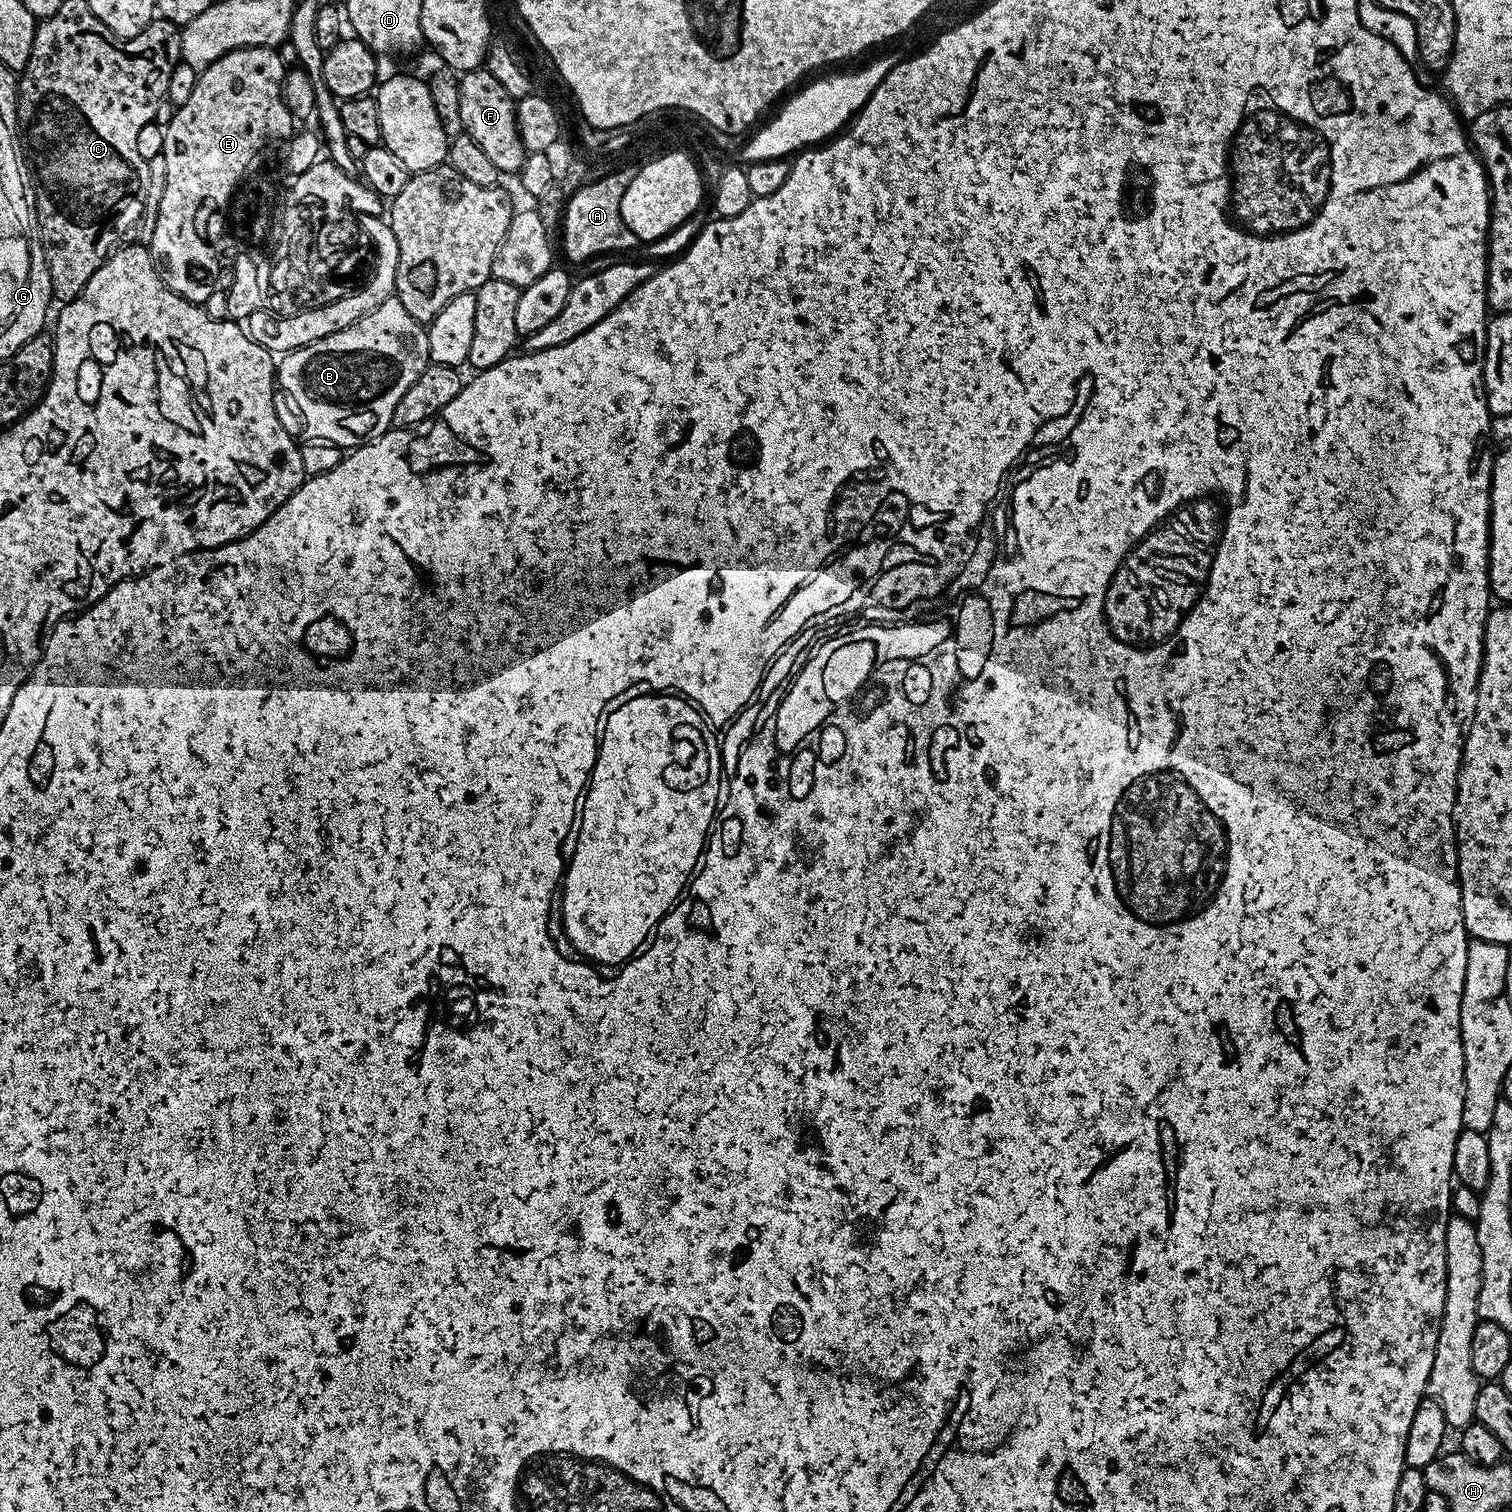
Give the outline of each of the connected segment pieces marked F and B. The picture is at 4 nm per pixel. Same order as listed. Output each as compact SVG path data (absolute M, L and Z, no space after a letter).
M486 70L465 72L460 76L460 93L462 94L462 120L464 132L486 150L500 168L501 173L519 173L524 165L526 149L520 137L519 122L517 120L517 101L502 88L502 82L494 78Z
M393 298L358 318L354 326L346 326L346 330L338 330L338 334L330 334L330 338L322 338L310 346L302 346L281 360L284 361L278 364L278 384L288 391L289 398L304 415L303 435L351 450L392 428L394 406L398 406L402 394L414 386L414 378L430 363L428 334L425 325L415 320L400 300Z

